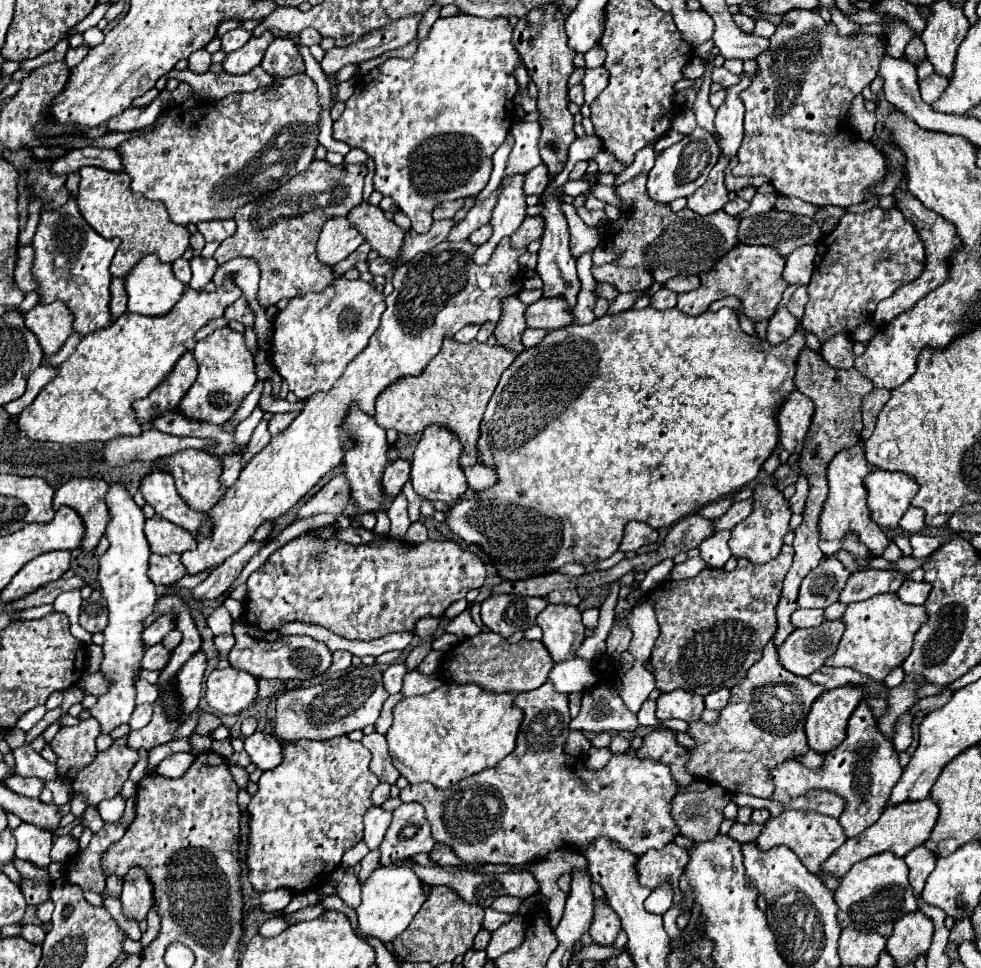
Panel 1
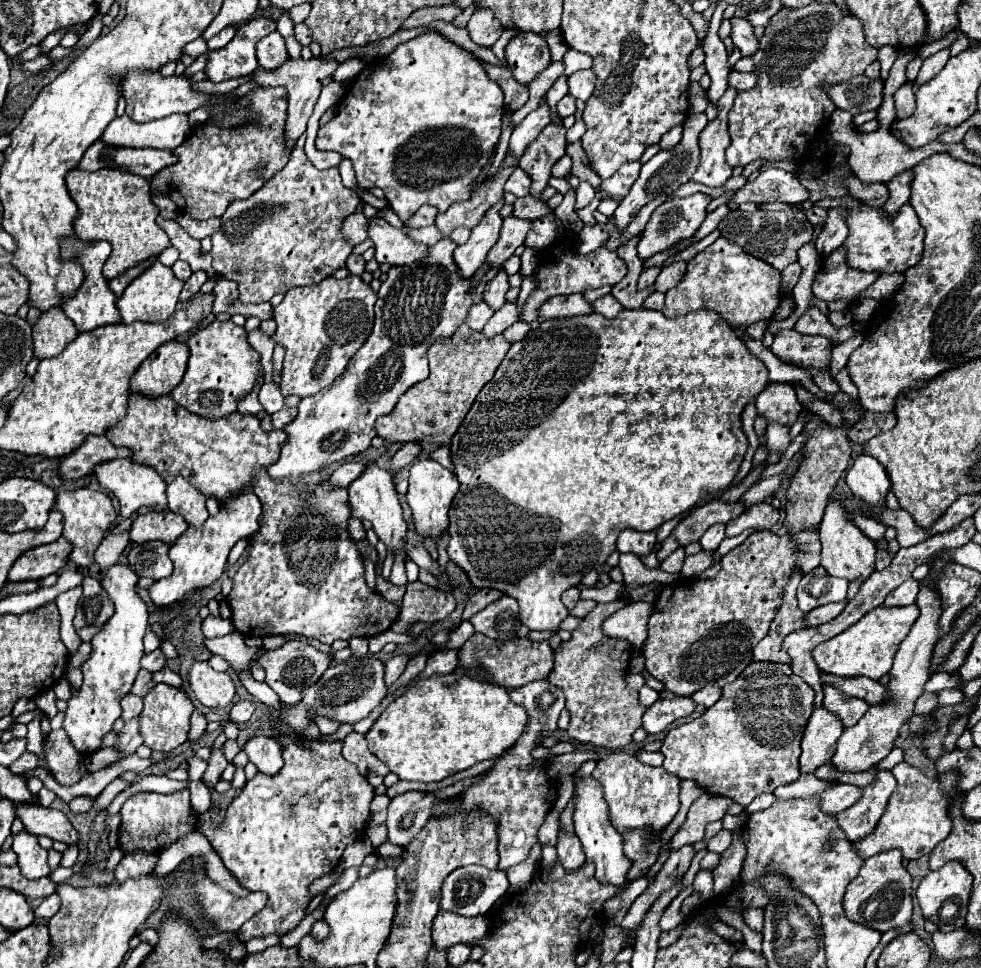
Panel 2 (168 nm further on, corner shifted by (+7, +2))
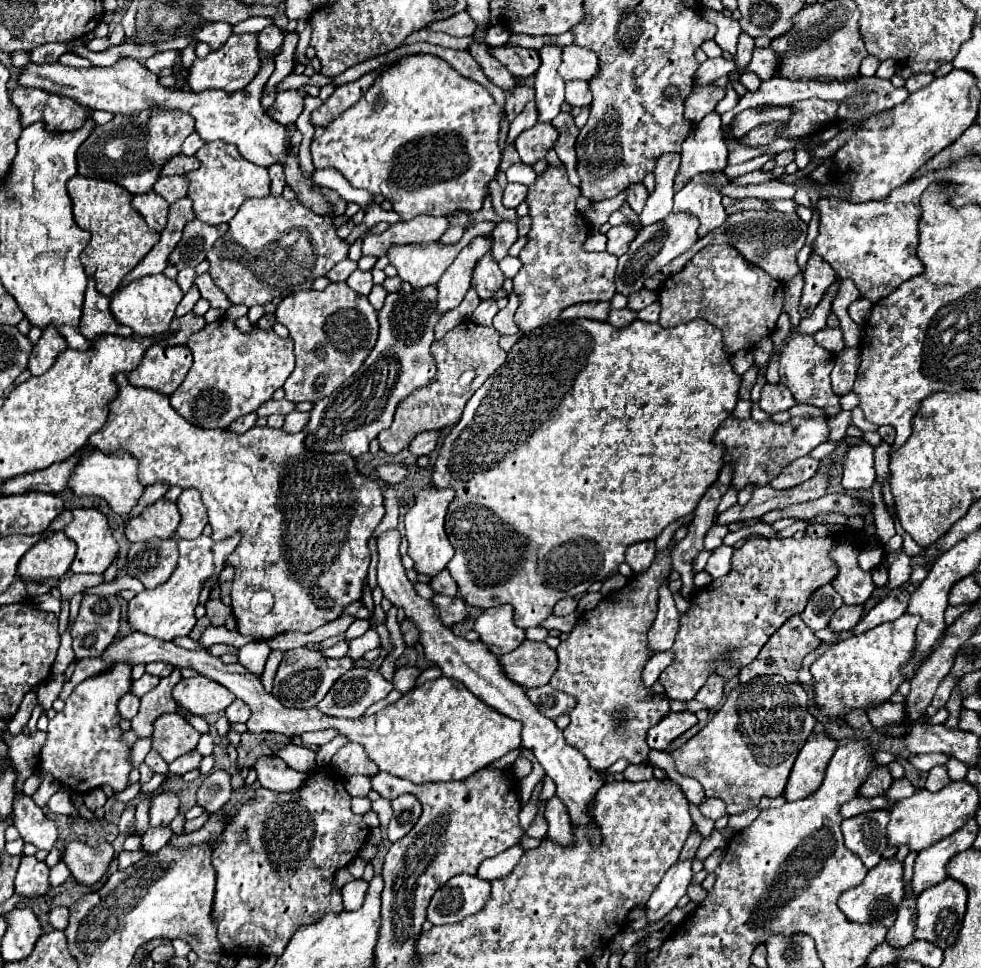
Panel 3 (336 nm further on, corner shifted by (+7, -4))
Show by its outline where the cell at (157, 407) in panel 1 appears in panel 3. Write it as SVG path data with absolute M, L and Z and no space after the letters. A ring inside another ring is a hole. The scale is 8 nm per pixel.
M153 344L145 350L139 366L127 372L127 380L139 388L151 388L161 394L173 394L191 368L191 350L187 346Z

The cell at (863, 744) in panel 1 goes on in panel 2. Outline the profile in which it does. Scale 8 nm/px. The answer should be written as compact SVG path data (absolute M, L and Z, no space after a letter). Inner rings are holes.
M875 768L873 784L861 788L861 792L863 792L861 800L857 800L851 808L847 808L835 816L841 830L847 834L847 838L851 842L867 836L877 826L895 784L897 782L889 770Z

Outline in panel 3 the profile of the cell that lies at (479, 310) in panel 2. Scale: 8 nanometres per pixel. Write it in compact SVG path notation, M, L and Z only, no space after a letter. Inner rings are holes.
M481 300L481 304L473 312L473 320L477 324L491 326L491 322L493 322L493 318L495 318L497 312L499 312L499 308L497 308L497 302L495 300Z

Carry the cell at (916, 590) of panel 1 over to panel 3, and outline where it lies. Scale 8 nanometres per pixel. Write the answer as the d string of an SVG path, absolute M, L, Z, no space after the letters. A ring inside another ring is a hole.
M895 588L889 592L887 598L883 598L875 608L871 608L863 618L861 622L853 628L853 634L863 634L883 622L889 622L889 620L895 620L899 618L901 614L905 614L907 610L907 602L909 602L909 594L903 590L903 588Z

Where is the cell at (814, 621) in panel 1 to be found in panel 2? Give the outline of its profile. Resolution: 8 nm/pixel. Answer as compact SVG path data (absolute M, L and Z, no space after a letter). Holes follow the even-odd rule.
M835 602L835 604L825 604L825 606L819 606L819 608L813 608L811 612L805 614L805 624L819 626L823 622L829 622L835 616L839 616L839 612L843 608L845 608L845 602Z

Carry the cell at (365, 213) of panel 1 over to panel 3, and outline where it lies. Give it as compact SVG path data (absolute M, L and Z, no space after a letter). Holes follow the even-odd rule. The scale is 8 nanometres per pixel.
M477 222L475 226L467 228L463 238L457 244L441 244L441 242L433 242L433 244L409 244L409 246L393 246L393 250L389 250L387 258L389 262L399 270L399 278L403 282L409 282L413 288L425 288L431 284L437 284L439 278L443 276L443 272L447 270L447 266L455 260L455 256L477 236L485 236L491 234L495 228L493 222Z

